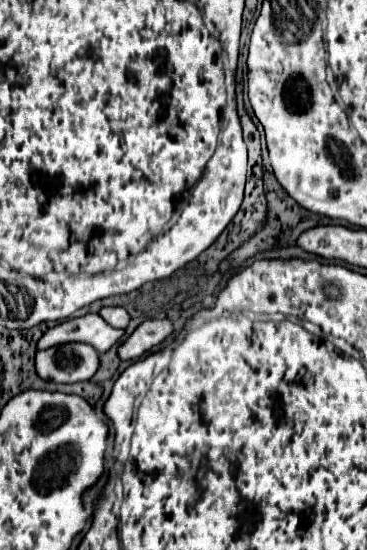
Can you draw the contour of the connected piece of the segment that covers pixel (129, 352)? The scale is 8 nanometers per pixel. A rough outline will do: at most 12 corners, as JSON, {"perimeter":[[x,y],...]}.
{"perimeter":[[145,320],[121,346],[119,358],[133,360],[159,346],[175,326]]}

